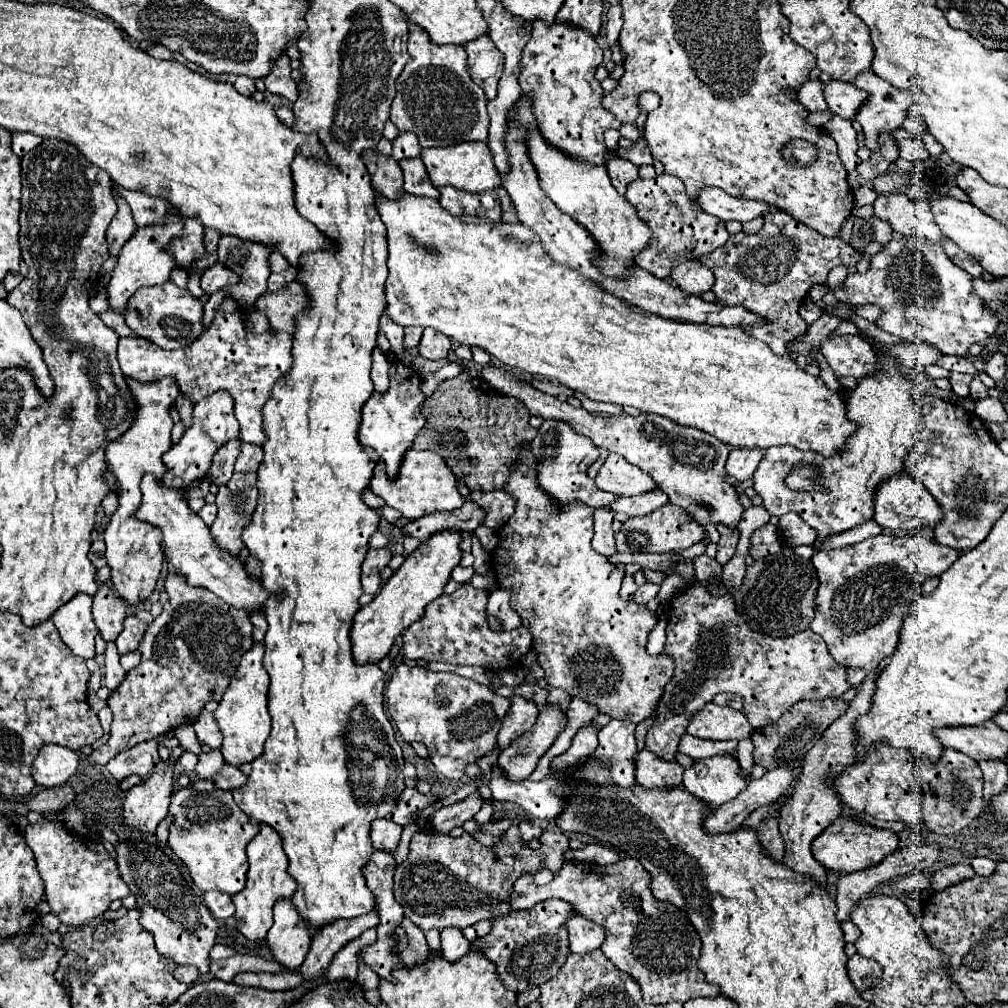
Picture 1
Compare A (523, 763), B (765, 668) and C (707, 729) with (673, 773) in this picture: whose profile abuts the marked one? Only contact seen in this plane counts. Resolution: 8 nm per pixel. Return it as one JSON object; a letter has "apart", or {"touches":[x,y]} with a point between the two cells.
{"A":"apart","B":{"touches":[657,755]},"C":"apart"}

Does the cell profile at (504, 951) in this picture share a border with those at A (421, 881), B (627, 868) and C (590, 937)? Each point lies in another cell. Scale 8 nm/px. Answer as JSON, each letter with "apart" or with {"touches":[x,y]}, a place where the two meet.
{"A":{"touches":[503,915]},"B":{"touches":[547,900]},"C":{"touches":[567,931]}}

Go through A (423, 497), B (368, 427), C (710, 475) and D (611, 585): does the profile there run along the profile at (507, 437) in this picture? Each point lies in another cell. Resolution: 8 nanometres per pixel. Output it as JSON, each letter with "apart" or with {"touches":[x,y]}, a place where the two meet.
{"A":{"touches":[440,458]},"B":{"touches":[424,423]},"C":{"touches":[506,394]},"D":{"touches":[513,462]}}

